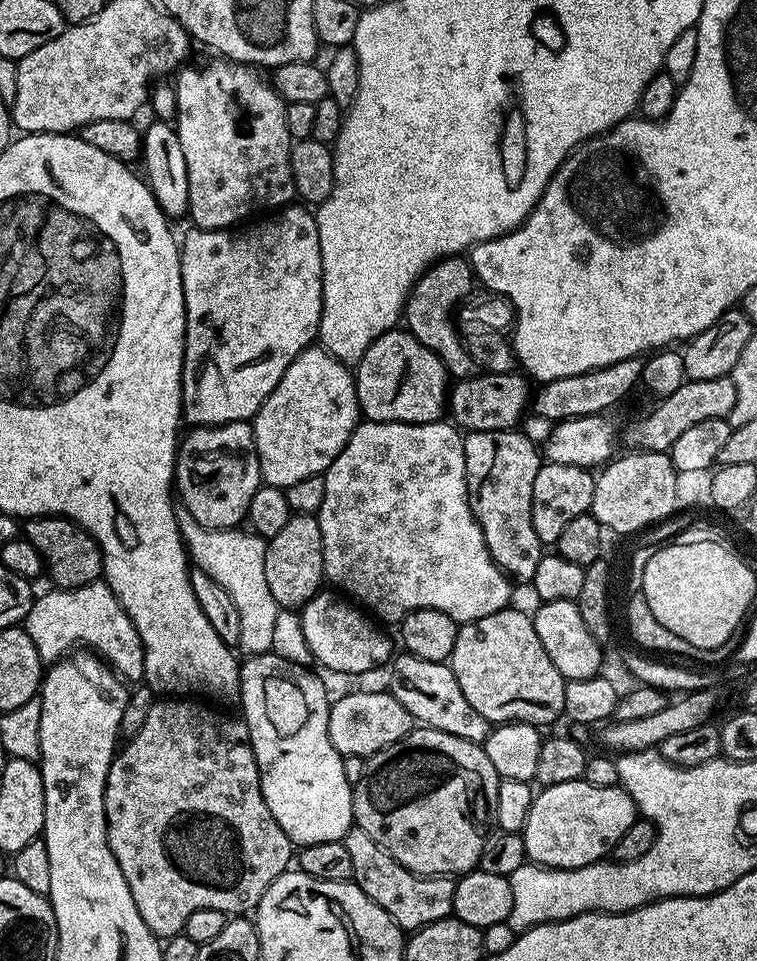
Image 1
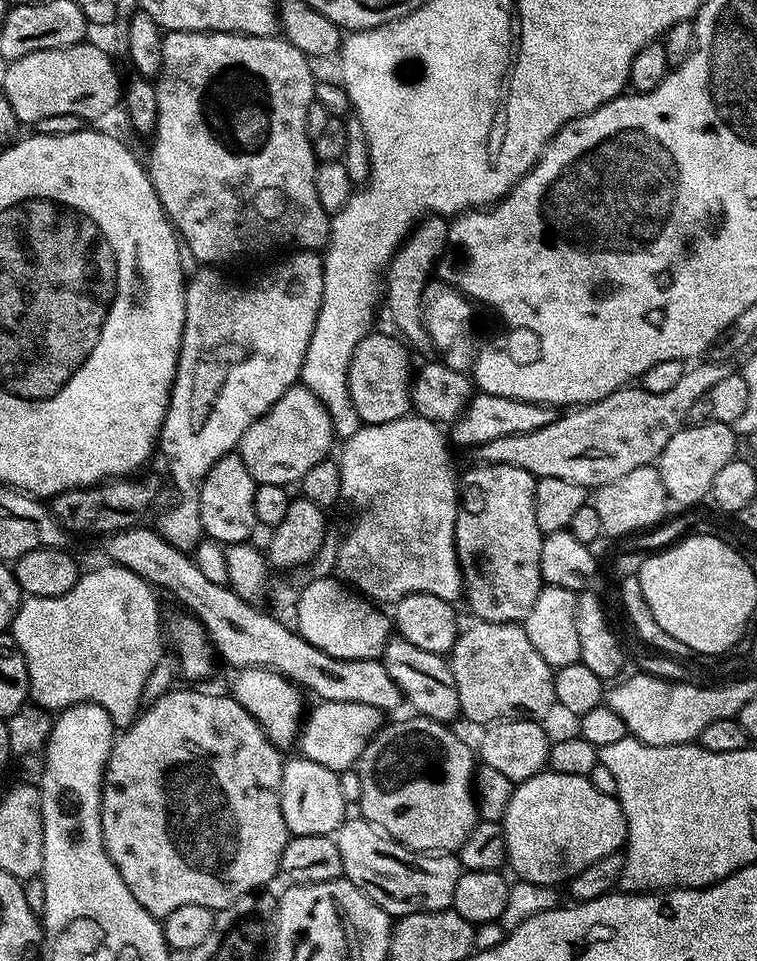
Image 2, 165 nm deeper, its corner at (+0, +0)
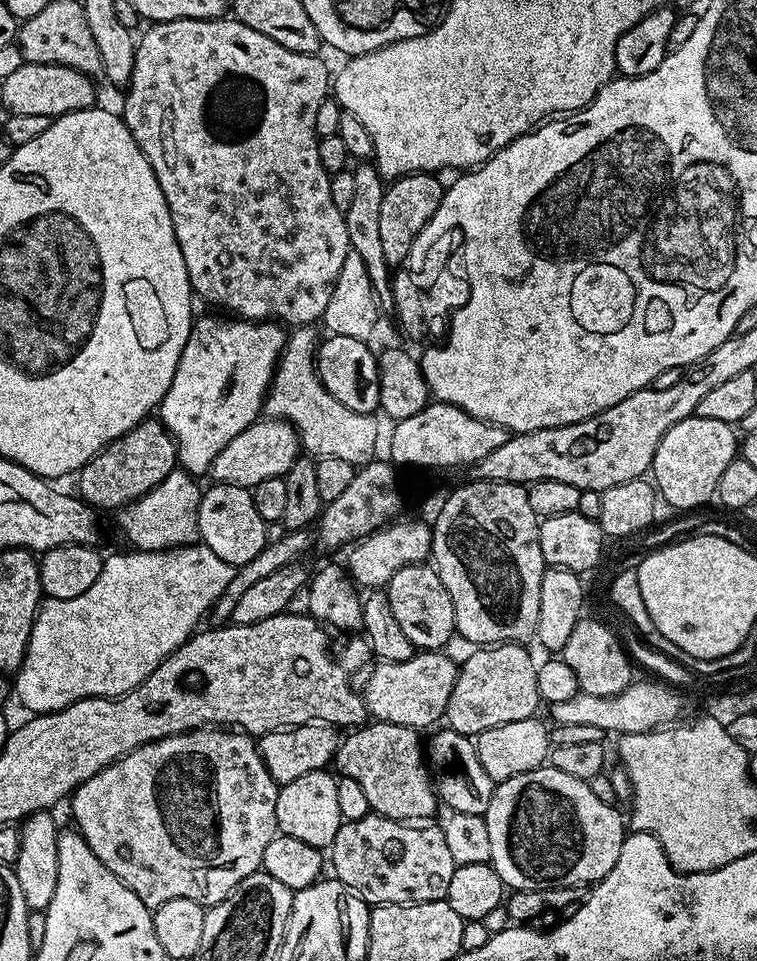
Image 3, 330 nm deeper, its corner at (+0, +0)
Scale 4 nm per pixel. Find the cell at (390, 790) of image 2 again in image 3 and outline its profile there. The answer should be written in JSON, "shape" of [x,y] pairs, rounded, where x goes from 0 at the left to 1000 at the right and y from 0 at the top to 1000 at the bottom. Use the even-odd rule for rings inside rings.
{"shape":[[[486,751],[456,766],[460,767],[448,771],[444,780],[443,802],[449,807],[468,810],[478,818],[487,842],[495,848],[535,855],[560,855],[575,850],[571,848],[579,842],[576,818],[563,790],[563,774],[555,771],[551,759]]]}

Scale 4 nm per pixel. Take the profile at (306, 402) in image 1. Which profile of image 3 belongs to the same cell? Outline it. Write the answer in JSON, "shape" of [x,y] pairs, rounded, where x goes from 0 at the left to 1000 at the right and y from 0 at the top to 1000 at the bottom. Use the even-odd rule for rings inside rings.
{"shape":[[[343,435],[291,469],[280,482],[277,495],[284,503],[330,510],[341,502],[351,502],[351,497],[375,496],[398,470],[396,455],[380,438]]]}

